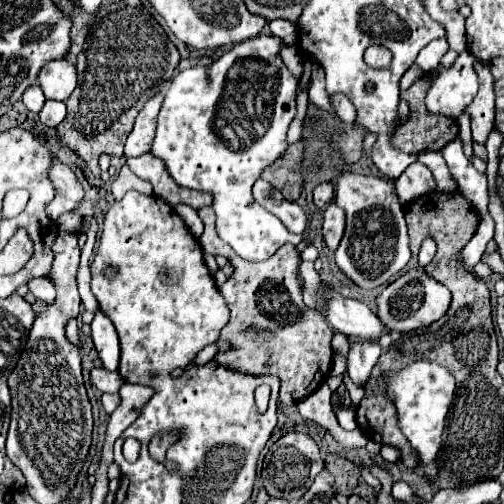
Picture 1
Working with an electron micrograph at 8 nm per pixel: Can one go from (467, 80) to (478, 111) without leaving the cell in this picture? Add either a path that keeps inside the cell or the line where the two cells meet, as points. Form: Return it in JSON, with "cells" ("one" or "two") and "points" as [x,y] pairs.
{"cells":"two","points":[[464,113],[464,110],[472,103],[472,100],[474,100],[479,90],[478,75],[474,70],[474,62],[477,59]]}

